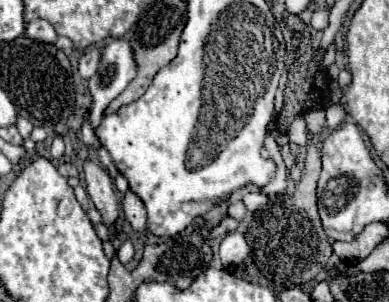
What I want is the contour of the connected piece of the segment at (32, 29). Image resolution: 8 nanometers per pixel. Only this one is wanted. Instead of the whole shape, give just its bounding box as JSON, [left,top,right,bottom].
[24,19,58,43]

